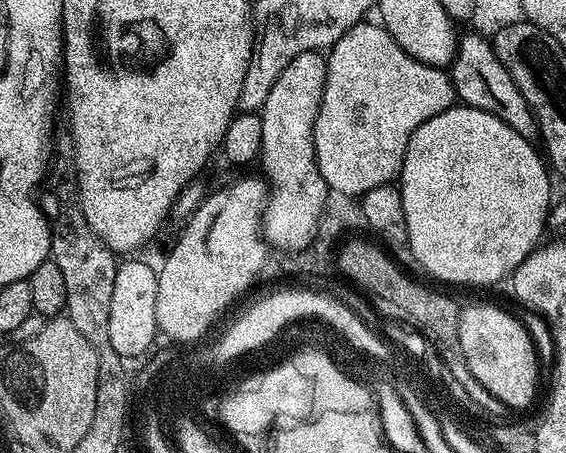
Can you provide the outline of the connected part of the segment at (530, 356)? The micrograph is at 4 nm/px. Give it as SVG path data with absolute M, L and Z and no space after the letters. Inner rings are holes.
M464 305L460 311L458 323L458 339L462 343L462 355L466 355L466 364L474 379L486 387L502 403L506 403L509 410L524 409L536 397L536 349L532 346L532 337L524 330L524 325L516 317L511 317L504 309L496 305Z

